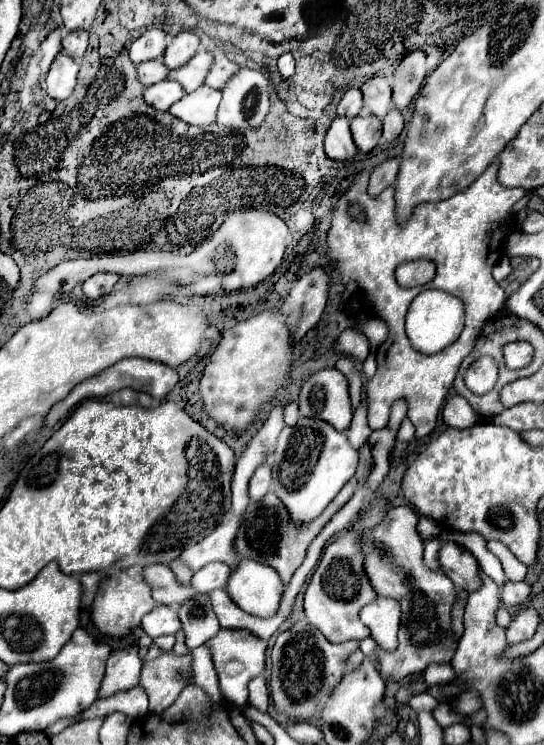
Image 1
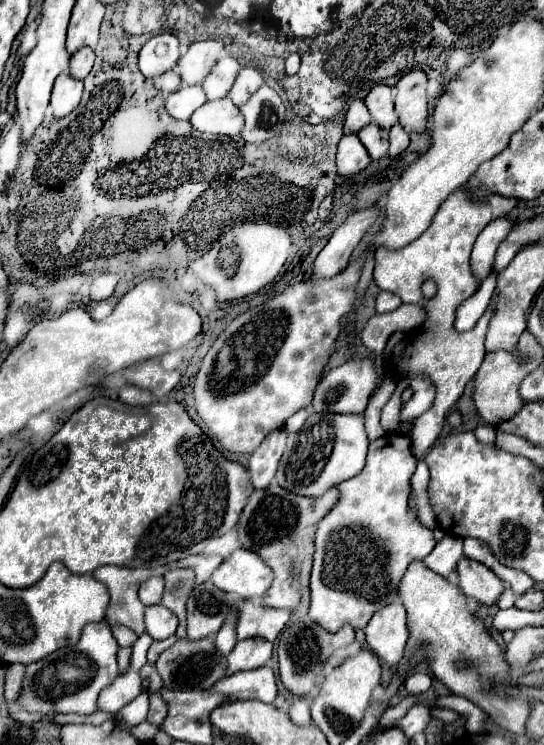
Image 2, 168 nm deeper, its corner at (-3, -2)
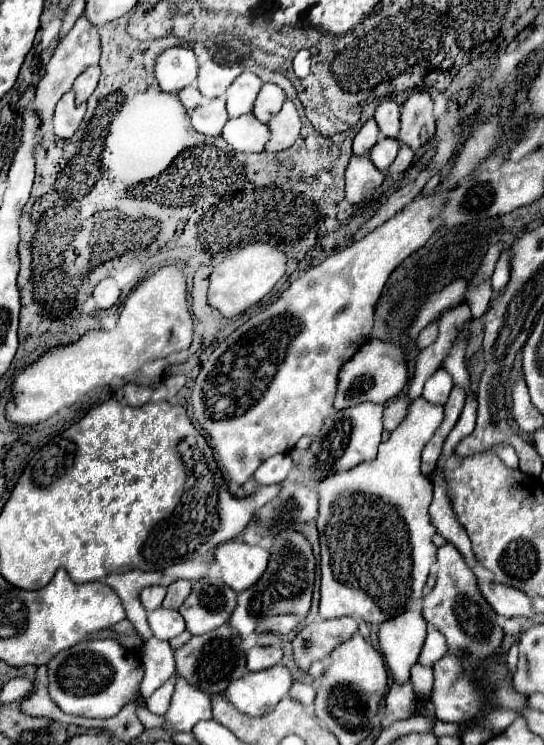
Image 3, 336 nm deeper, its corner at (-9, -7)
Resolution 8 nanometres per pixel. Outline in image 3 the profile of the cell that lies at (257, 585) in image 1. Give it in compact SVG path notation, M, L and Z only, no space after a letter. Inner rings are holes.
M230 541L214 551L214 561L220 567L222 581L236 593L242 593L262 579L270 553L258 545Z

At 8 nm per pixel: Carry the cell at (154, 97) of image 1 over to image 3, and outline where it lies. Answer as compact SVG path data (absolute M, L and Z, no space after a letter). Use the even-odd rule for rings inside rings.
M216 97L204 105L198 105L188 113L192 127L206 135L220 135L222 123L228 119L224 109L226 109L226 99L222 97ZM222 111L224 111L224 119L222 119Z

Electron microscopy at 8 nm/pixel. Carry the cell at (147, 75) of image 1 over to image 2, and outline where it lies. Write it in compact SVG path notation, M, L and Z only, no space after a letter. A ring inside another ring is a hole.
M166 72L166 74L162 74L160 78L154 80L154 86L156 86L158 90L162 90L164 94L176 92L178 86L180 86L180 76L178 76L176 72Z

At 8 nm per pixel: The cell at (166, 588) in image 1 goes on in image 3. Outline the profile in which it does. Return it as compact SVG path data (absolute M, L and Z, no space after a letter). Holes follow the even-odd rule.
M152 585L152 587L146 587L142 593L140 593L140 601L144 605L146 611L154 611L162 605L166 597L166 587L160 587L160 585Z

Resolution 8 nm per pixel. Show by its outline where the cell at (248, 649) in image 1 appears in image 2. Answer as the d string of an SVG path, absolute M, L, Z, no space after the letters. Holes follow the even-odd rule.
M262 638L240 640L228 654L228 676L242 670L254 670L264 666L272 656L272 642Z

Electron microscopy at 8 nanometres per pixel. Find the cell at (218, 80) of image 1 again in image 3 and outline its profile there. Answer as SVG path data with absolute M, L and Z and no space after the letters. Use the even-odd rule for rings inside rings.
M264 83L264 85L260 87L260 93L258 93L256 101L254 101L254 111L252 111L254 117L256 117L258 121L266 123L266 121L282 107L284 99L286 99L286 95L284 95L284 91L282 91L278 85Z

